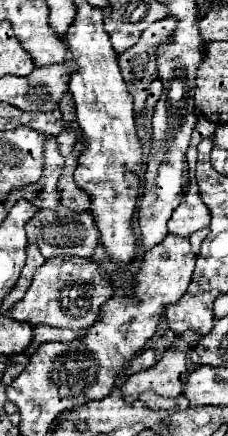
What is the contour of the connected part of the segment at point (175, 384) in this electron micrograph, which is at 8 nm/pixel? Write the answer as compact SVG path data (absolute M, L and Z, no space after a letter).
M186 331L178 335L178 339L164 351L162 359L158 359L150 369L130 375L126 383L120 387L126 399L134 401L146 389L156 391L162 397L178 397L188 377L186 353L200 343L202 335L196 331Z

